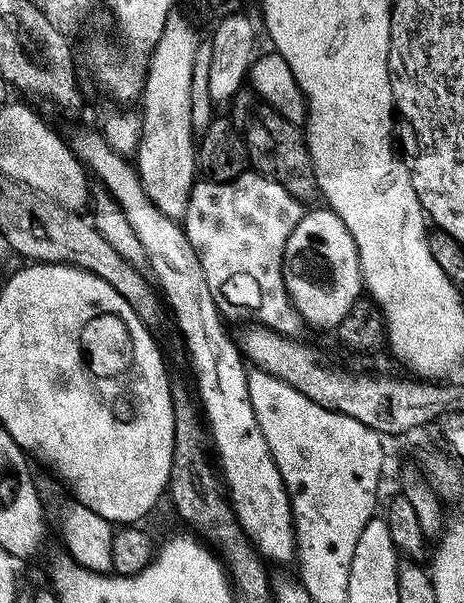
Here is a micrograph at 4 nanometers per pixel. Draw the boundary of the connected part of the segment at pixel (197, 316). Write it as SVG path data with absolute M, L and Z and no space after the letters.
M81 133L79 139L72 141L71 148L88 173L94 179L97 177L101 181L98 183L119 204L119 208L127 216L127 224L135 228L135 236L139 236L139 244L143 244L143 252L147 252L149 257L148 269L153 270L157 277L156 285L168 309L173 309L173 318L185 337L189 356L193 360L193 374L197 377L196 393L207 421L215 462L239 524L270 563L292 563L297 552L293 505L289 503L289 493L283 476L255 420L255 412L249 399L246 359L238 343L229 339L229 334L221 323L221 314L217 311L219 302L207 284L207 276L203 276L203 266L197 259L197 249L189 243L184 229L174 219L168 218L166 214L159 212L159 208L155 208L155 204L151 204L151 200L143 192L143 184L136 169L130 163L128 166L125 163L128 161L114 151L100 133Z

